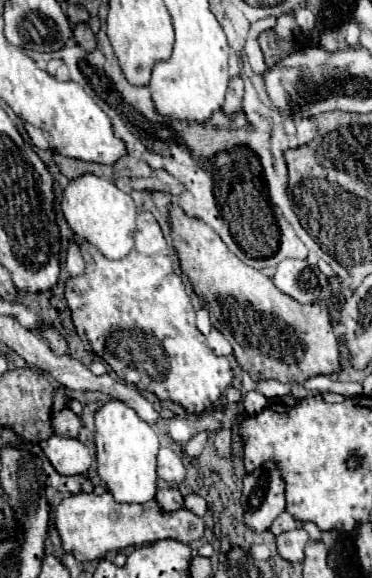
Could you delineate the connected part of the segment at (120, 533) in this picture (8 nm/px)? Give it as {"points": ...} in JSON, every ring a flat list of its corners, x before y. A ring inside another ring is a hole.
{"points":[[109,491,103,495,93,493,77,493,63,499,57,505,55,527,61,535,65,553,75,553,79,561,101,559,109,551,119,551,125,547,139,547,145,543,153,543,159,539,177,539,181,543,191,543,203,537,205,521,197,517,189,509,177,511,161,511,159,503,151,499,149,503,117,503]]}

